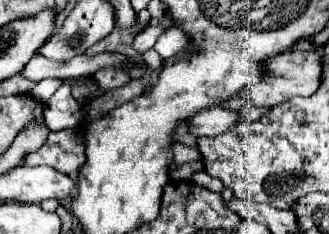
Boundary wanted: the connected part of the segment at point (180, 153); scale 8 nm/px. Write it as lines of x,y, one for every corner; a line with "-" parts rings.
172,143
170,147
172,151
172,165
170,165
170,171
176,171
180,165
184,163
190,163
190,161
200,161
200,151
198,147
190,147
190,145
184,145
184,143

